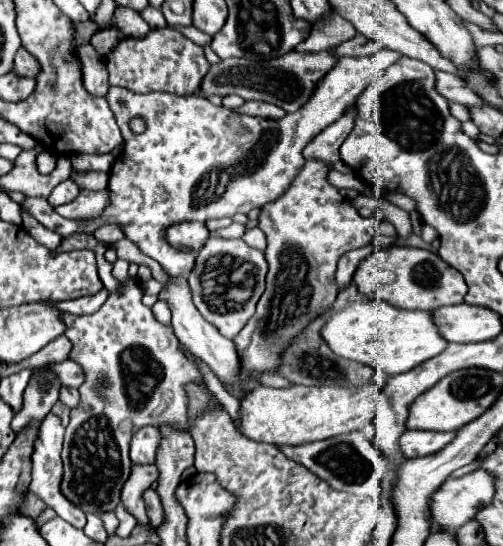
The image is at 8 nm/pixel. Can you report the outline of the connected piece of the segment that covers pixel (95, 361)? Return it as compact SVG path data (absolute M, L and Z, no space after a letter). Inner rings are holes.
M74 234L64 238L62 246L54 252L80 248L96 250L100 280L104 288L110 290L110 298L90 316L62 314L66 324L64 334L74 344L70 358L84 368L86 382L78 388L80 404L70 410L70 424L64 434L64 474L60 490L86 514L102 516L104 512L114 512L122 502L120 492L132 470L132 460L128 456L130 440L136 430L144 426L170 426L190 432L190 396L186 386L208 386L198 366L182 352L172 324L158 322L152 308L142 304L140 284L130 278L126 288L122 292L118 290L120 284L110 274L112 264L104 260L104 242L90 234ZM102 382L106 382L106 388L98 392L96 386Z

